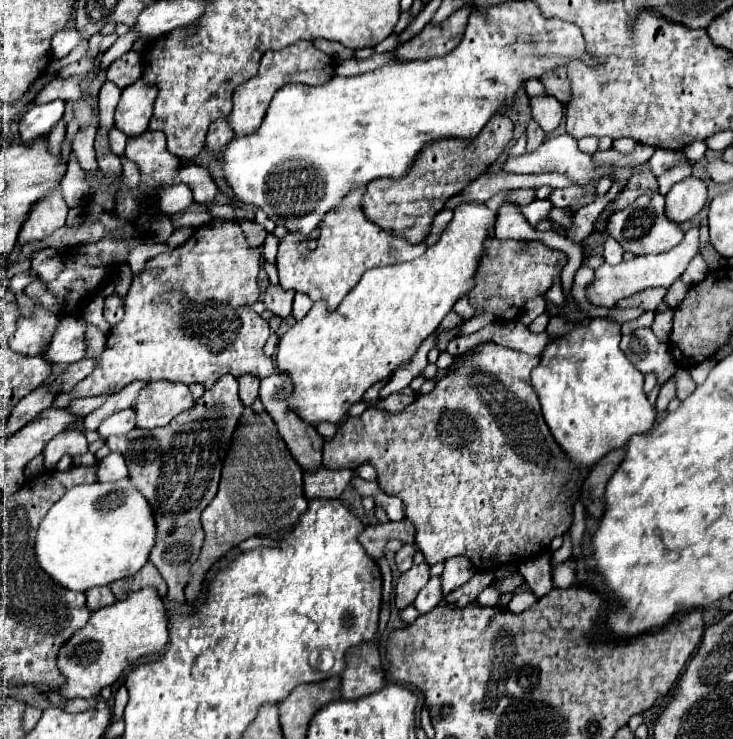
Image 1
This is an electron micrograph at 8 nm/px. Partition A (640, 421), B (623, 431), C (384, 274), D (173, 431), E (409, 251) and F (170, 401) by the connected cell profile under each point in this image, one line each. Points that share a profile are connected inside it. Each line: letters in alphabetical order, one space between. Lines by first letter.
A B
C
D
E
F

